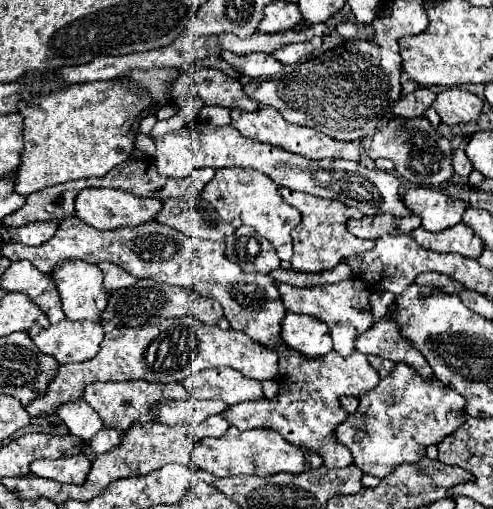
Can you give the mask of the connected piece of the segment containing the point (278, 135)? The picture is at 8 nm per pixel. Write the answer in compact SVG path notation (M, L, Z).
M261 106L255 112L245 112L245 110L233 108L231 118L233 118L231 126L235 130L239 130L245 138L253 138L253 140L259 140L259 142L269 142L273 146L281 146L289 152L295 152L295 154L301 154L301 156L307 156L307 158L313 158L313 160L323 160L323 158L329 158L329 160L335 160L335 158L359 160L359 150L361 150L359 142L339 142L339 140L333 140L333 138L329 138L323 132L317 132L313 128L291 124L291 122L283 120L281 112L271 108L271 106Z

